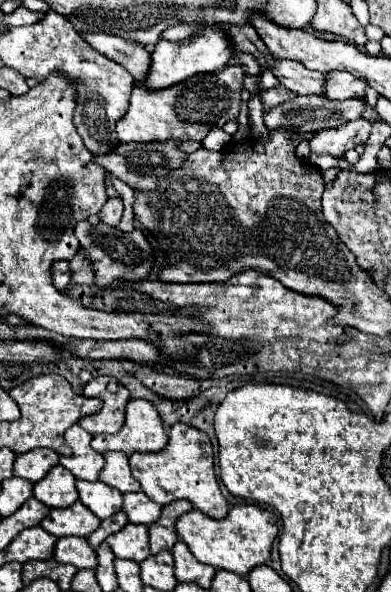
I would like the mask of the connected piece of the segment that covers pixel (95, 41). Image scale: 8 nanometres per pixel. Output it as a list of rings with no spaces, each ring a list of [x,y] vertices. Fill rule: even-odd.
[[[79,32],[79,34],[99,54],[107,56],[109,60],[115,60],[125,70],[129,70],[137,82],[145,80],[145,74],[149,72],[149,58],[151,58],[145,46],[133,46],[127,40],[117,38],[113,34],[99,34],[99,32],[85,32],[85,34]]]

